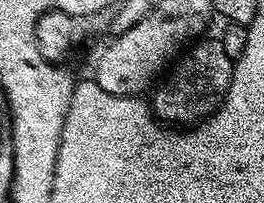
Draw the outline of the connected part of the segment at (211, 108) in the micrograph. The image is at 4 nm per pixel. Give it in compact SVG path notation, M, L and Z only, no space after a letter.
M219 39L207 40L196 40L166 70L165 76L154 86L150 94L149 104L152 113L168 126L191 127L203 118L210 117L229 91L229 83L235 70L233 61L225 55Z

